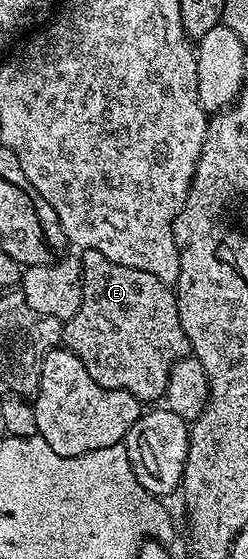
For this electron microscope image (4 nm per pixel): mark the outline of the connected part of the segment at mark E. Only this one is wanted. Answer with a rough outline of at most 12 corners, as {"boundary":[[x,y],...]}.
{"boundary":[[100,250],[62,344],[100,386],[161,401],[190,352],[177,295]]}

